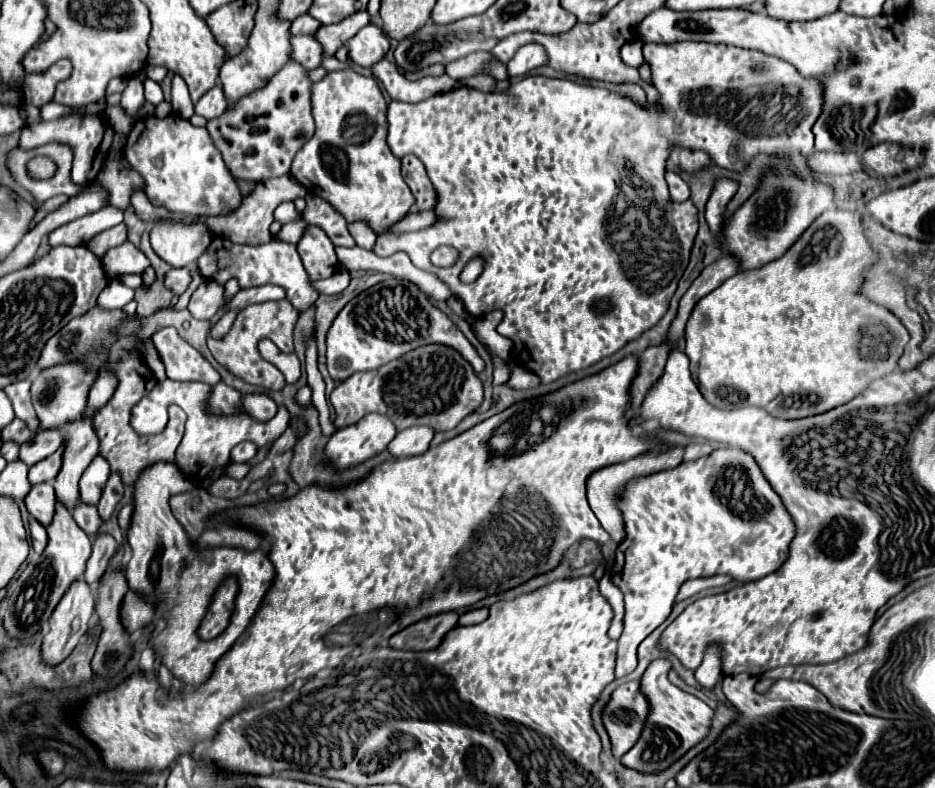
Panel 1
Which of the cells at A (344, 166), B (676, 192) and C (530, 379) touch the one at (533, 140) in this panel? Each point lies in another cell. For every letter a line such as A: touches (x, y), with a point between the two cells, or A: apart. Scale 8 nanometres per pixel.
A: touches (387, 134)
B: touches (668, 190)
C: touches (529, 370)

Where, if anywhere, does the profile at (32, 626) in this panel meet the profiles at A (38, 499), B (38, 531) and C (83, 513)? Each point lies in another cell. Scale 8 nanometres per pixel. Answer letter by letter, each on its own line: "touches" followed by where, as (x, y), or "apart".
A: touches (54, 514)
B: touches (46, 543)
C: touches (80, 527)

